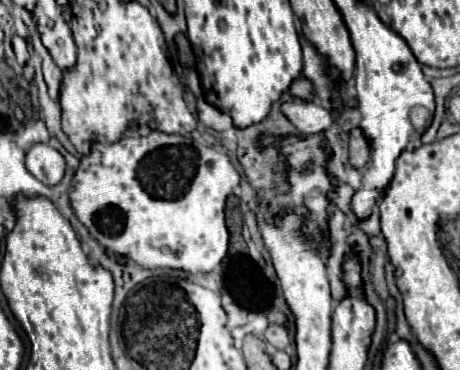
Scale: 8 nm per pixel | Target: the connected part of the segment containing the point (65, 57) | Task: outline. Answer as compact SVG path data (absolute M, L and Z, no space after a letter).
M56 20L52 26L36 24L36 30L42 38L42 44L50 52L52 60L62 68L72 68L76 62L76 44L70 34L70 26L66 20Z

